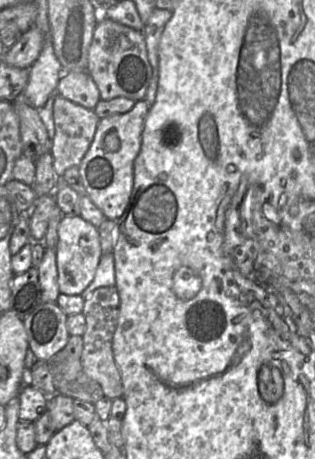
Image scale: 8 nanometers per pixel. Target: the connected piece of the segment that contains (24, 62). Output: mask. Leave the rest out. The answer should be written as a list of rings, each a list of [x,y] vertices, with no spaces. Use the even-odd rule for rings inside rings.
[[[32,26],[27,32],[21,34],[20,39],[11,48],[5,51],[1,59],[10,66],[29,69],[40,54],[43,41],[42,33]]]

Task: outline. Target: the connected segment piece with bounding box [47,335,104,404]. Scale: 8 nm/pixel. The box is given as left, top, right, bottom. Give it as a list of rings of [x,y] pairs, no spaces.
[[[70,335],[66,346],[52,356],[47,364],[56,393],[94,404],[104,397],[104,393],[101,386],[84,373],[82,351],[82,336]]]

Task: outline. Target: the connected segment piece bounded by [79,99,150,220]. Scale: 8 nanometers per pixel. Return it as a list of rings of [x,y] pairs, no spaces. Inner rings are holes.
[[[142,99],[136,101],[134,107],[126,113],[100,119],[93,141],[79,165],[87,195],[109,220],[118,220],[129,203],[134,184],[134,160],[141,149],[142,132],[149,109],[147,102]]]

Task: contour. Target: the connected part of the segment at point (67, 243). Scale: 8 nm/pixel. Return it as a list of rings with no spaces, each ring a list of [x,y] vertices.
[[[62,216],[58,226],[56,264],[59,291],[66,295],[81,295],[94,279],[102,255],[98,228],[80,216]]]

